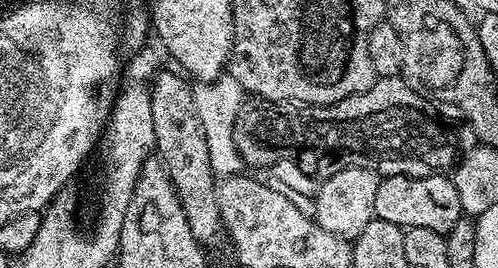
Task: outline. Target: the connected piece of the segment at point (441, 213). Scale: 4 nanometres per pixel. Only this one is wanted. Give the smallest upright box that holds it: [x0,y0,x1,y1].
[375,175,463,233]

